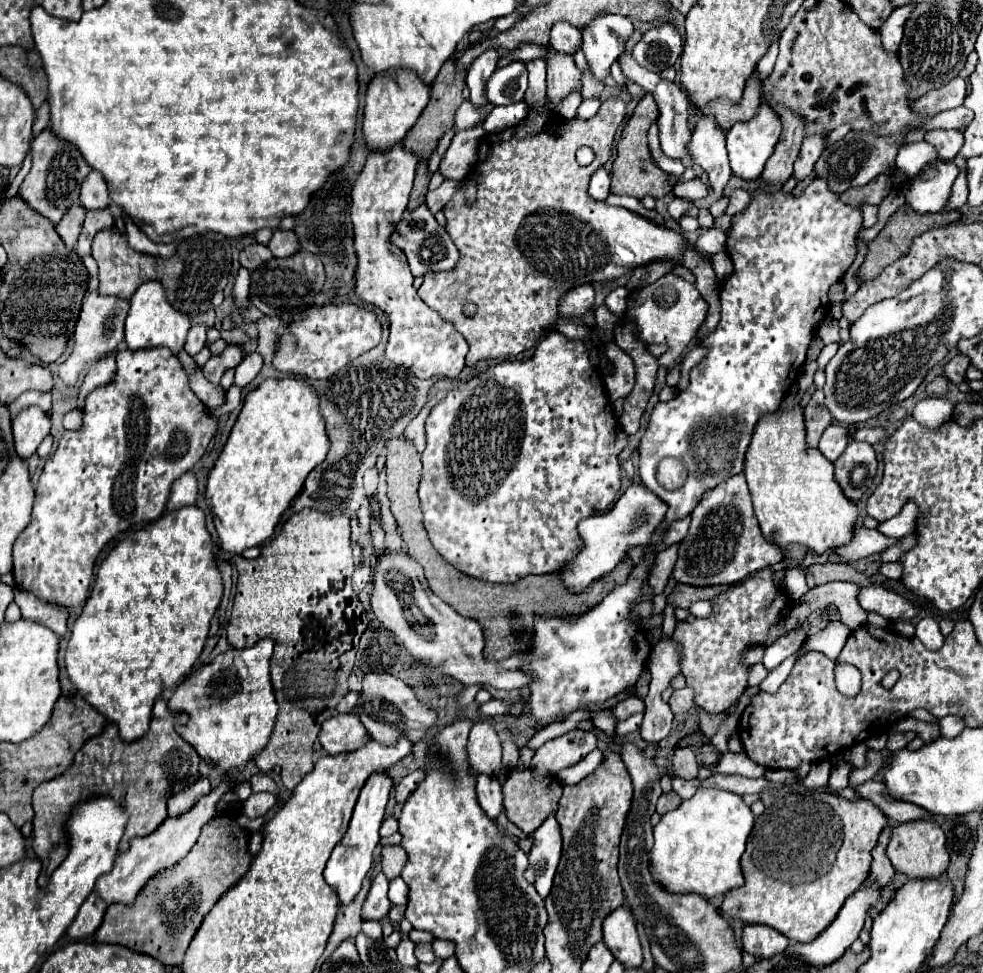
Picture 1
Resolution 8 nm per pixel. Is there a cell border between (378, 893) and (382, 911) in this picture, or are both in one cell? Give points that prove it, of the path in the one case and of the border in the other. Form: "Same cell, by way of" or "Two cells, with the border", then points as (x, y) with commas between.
Same cell, by way of (368, 908), (379, 913)

